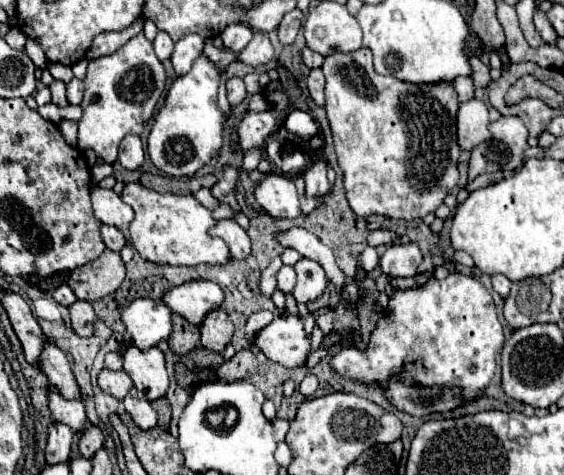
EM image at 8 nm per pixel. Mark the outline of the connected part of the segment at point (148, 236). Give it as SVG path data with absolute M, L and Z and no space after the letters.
M126 184L122 200L136 212L136 218L130 224L130 238L144 260L172 266L228 262L230 250L224 240L208 236L208 228L216 222L212 212L198 204L192 194L158 194L150 188L144 188L142 184Z

